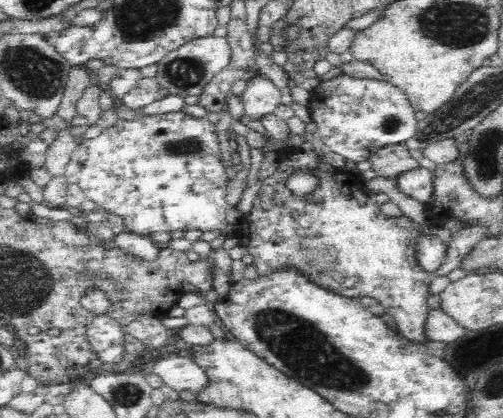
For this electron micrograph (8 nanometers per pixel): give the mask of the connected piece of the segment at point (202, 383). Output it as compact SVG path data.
M174 351L168 358L155 363L153 372L164 381L164 385L177 393L189 391L191 395L201 395L211 387L211 378L203 366L195 359L179 356Z

